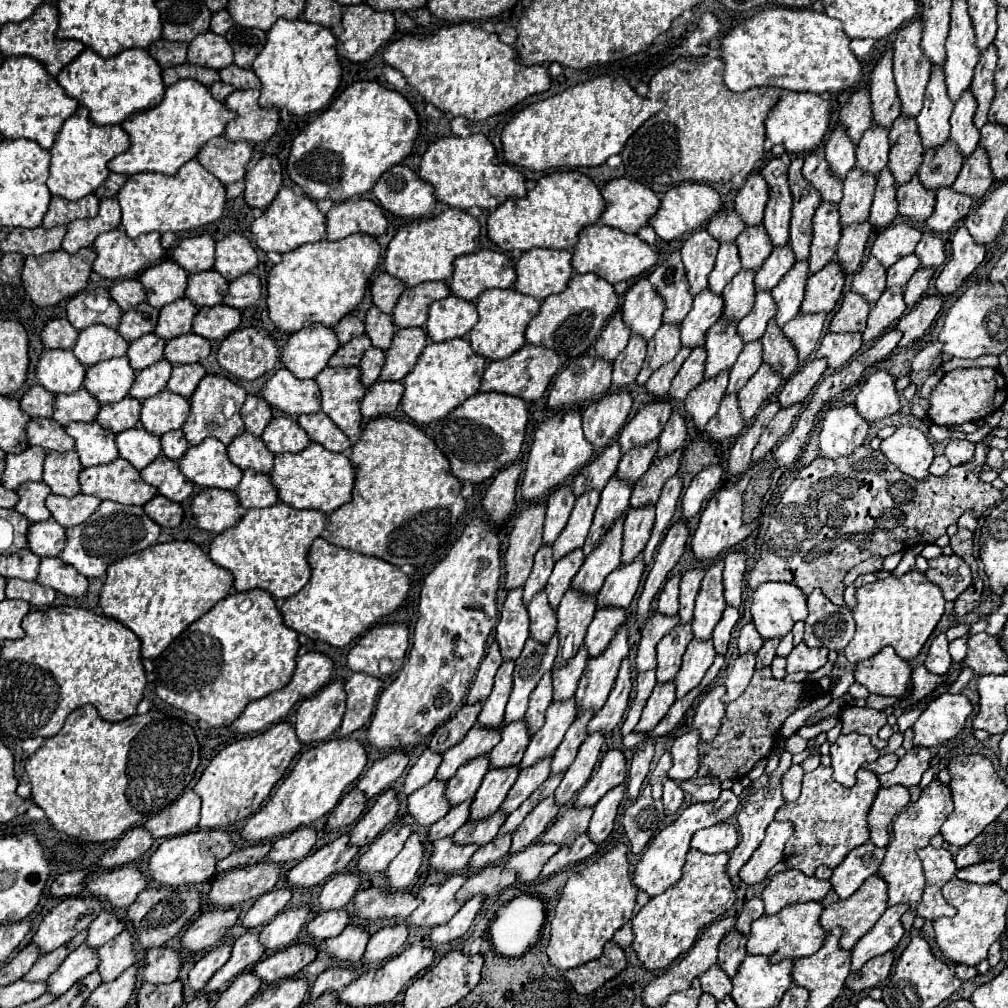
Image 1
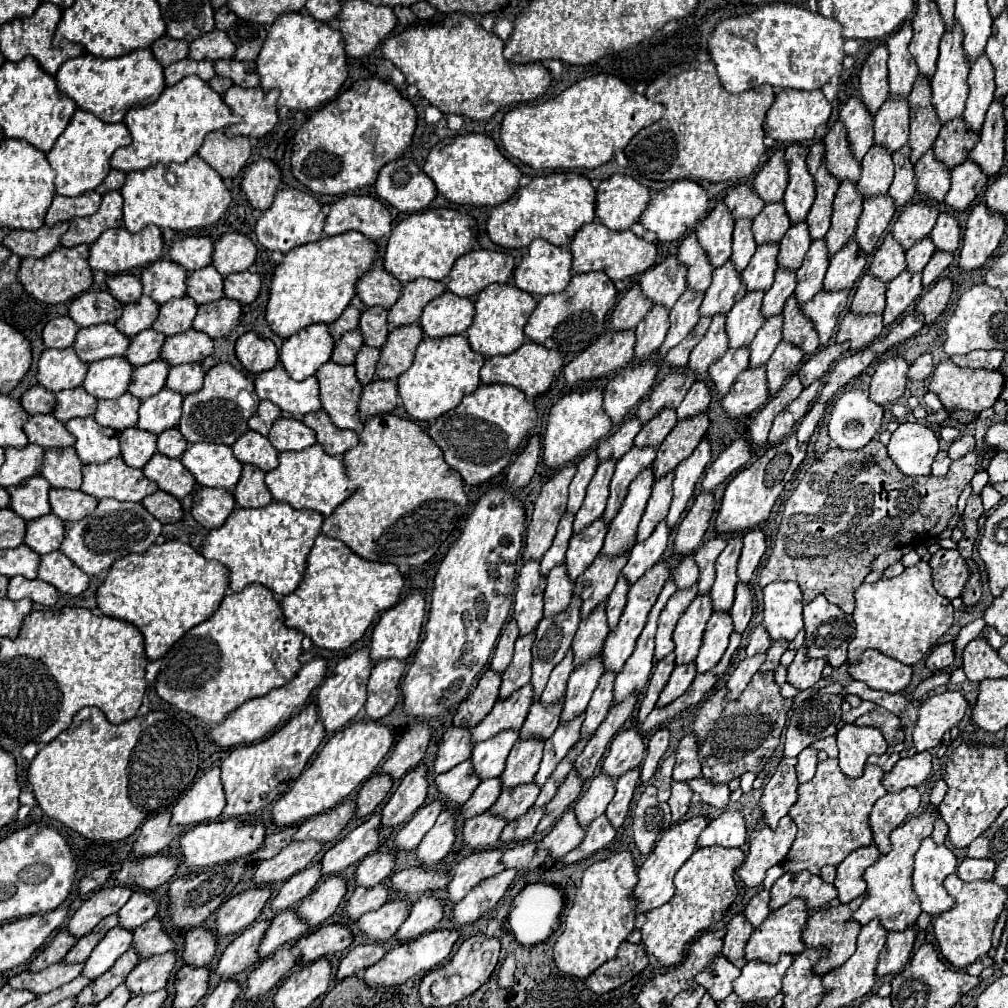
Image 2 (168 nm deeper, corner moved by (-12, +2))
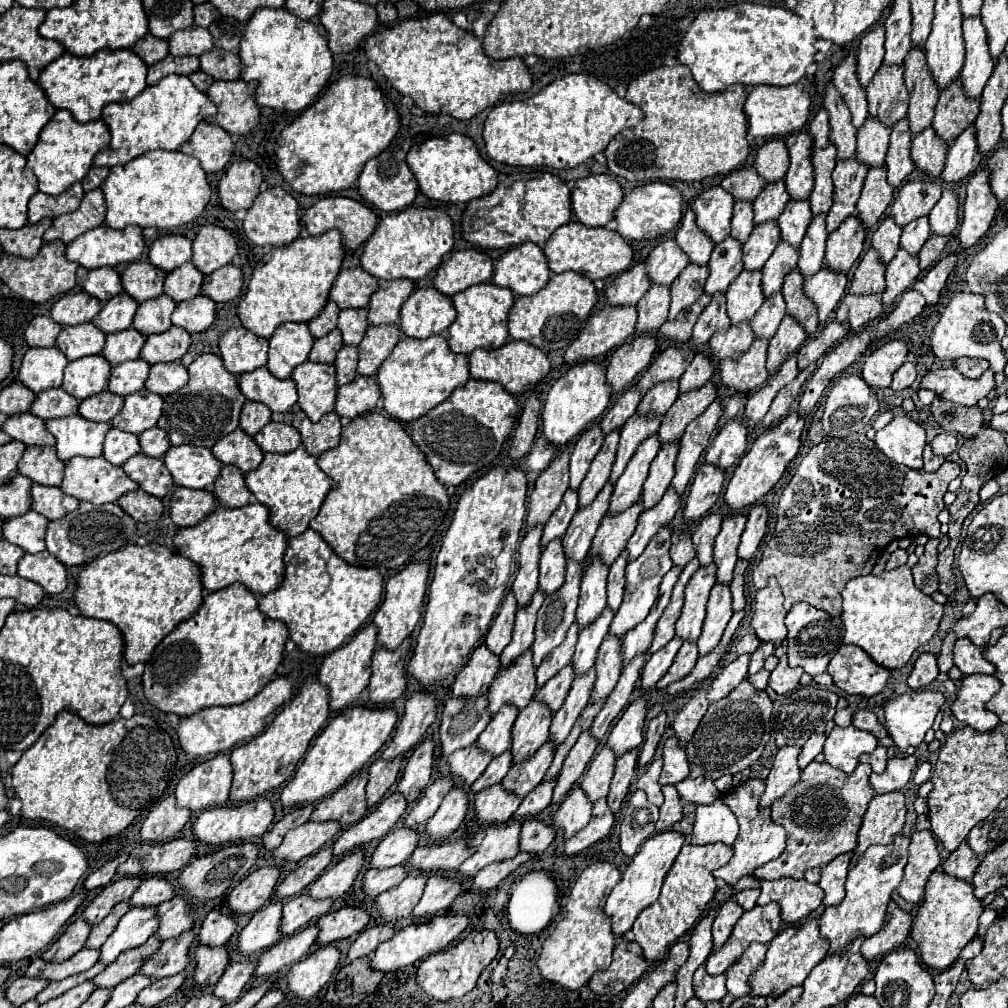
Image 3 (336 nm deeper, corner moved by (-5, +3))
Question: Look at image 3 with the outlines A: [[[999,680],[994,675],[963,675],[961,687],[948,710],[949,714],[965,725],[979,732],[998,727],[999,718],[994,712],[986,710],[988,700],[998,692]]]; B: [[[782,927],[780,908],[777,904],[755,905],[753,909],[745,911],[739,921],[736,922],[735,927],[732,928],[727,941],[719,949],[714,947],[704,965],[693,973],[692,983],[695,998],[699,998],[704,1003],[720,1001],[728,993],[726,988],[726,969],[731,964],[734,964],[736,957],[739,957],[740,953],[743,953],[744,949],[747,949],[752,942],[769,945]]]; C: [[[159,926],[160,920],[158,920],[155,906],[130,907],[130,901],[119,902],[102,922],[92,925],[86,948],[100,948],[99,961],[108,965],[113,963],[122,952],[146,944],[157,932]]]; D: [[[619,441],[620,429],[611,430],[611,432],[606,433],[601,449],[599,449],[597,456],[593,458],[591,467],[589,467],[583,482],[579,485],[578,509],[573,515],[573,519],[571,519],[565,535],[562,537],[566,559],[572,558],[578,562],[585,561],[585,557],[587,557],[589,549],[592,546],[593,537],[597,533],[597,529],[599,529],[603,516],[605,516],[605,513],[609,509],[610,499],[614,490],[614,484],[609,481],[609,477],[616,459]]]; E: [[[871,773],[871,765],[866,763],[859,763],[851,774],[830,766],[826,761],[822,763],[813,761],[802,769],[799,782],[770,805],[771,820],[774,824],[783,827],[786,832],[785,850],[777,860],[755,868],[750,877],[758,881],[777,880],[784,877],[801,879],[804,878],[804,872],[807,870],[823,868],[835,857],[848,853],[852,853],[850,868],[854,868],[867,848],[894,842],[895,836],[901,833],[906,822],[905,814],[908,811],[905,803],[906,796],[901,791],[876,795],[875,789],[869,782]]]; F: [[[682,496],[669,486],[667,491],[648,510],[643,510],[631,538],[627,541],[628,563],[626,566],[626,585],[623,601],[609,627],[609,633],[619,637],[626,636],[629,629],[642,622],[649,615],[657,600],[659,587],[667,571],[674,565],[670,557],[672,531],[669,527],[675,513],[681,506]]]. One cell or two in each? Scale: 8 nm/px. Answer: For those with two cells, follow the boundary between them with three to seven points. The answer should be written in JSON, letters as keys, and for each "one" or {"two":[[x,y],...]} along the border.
{"A":"one","B":{"two":[[704,965],[704,969],[708,974],[724,973]]},"C":{"two":[[129,906],[115,927],[100,947]]},"D":{"two":[[608,481],[589,503],[578,509]]},"E":{"two":[[876,795],[868,802],[862,815],[856,835],[856,845],[852,853]]},"F":{"two":[[668,525],[664,524],[650,538],[642,551],[628,561]]}}

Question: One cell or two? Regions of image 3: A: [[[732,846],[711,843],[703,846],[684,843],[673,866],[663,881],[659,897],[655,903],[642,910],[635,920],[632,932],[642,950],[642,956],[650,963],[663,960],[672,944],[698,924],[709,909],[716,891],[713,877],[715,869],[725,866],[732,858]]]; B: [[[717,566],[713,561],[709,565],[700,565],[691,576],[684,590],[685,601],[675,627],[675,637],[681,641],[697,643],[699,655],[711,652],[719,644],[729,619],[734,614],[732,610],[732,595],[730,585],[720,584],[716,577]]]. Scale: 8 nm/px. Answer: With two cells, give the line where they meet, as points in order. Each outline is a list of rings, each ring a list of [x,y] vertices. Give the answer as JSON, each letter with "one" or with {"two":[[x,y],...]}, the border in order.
{"A":"one","B":{"two":[[716,580],[710,588],[704,620],[696,642]]}}

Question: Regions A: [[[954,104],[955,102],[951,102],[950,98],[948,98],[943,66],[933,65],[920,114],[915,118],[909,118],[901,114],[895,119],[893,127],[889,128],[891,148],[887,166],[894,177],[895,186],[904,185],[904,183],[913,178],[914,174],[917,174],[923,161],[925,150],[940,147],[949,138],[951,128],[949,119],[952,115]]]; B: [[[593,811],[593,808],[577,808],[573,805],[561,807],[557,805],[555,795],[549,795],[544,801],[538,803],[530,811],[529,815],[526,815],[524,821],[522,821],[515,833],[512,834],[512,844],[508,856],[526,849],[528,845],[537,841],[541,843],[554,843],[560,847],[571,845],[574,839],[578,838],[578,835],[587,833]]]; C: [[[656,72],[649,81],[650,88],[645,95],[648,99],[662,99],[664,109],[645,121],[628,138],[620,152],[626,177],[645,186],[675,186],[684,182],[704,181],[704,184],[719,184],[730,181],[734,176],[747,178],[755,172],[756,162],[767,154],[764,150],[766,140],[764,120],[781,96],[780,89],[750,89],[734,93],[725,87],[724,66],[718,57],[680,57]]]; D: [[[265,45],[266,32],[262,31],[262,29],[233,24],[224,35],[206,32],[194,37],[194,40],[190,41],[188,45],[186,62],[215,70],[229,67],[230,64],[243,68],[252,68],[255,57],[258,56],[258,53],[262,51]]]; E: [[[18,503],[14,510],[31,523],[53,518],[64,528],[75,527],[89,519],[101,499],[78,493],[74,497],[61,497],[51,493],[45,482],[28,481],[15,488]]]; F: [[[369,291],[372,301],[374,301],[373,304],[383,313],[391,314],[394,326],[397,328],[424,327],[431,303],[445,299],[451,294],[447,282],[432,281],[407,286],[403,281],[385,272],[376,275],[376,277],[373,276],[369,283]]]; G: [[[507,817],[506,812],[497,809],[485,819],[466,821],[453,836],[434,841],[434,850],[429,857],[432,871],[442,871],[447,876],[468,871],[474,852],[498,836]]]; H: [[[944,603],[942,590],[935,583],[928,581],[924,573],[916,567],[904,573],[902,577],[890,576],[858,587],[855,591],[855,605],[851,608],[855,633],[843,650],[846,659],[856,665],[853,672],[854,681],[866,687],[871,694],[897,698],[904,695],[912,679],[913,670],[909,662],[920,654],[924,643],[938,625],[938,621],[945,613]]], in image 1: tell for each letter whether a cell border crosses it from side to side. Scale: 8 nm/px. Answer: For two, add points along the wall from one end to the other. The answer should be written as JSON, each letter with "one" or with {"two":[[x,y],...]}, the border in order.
{"A":{"two":[[915,117],[921,145],[925,149]]},"B":{"two":[[562,807],[541,833],[538,840]]},"C":"one","D":{"two":[[223,35],[233,53],[233,63]]},"E":{"two":[[50,491],[44,499],[44,504],[51,517]]},"F":{"two":[[407,286],[397,297],[391,313]]},"G":{"two":[[453,836],[453,839],[458,843],[475,842],[478,846]]},"H":{"two":[[908,662],[902,659],[889,645],[886,645],[855,664]]}}

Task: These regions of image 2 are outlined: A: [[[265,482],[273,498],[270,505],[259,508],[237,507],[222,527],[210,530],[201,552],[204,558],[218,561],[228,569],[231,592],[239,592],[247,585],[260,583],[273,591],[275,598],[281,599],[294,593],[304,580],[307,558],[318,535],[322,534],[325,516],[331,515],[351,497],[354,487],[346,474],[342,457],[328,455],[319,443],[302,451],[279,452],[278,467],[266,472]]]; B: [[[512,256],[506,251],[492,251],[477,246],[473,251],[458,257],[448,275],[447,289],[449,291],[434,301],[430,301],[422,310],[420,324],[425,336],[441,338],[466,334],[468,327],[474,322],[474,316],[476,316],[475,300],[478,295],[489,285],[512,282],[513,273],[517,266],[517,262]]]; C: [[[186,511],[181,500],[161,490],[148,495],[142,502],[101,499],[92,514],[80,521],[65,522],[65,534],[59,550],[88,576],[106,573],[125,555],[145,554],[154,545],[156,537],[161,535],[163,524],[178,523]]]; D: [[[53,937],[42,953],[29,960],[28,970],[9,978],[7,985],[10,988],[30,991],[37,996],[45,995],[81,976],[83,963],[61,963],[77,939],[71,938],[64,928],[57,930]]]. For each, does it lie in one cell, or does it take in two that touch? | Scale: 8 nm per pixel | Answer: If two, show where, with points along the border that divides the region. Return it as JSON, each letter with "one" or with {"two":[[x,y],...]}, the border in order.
{"A":{"two":[[273,500],[285,501],[298,509],[317,510],[325,515]]},"B":{"two":[[449,289],[455,294],[474,300]]},"C":{"two":[[142,502],[141,504],[163,523]]},"D":{"two":[[60,962],[50,964],[37,972],[28,970]]}}

